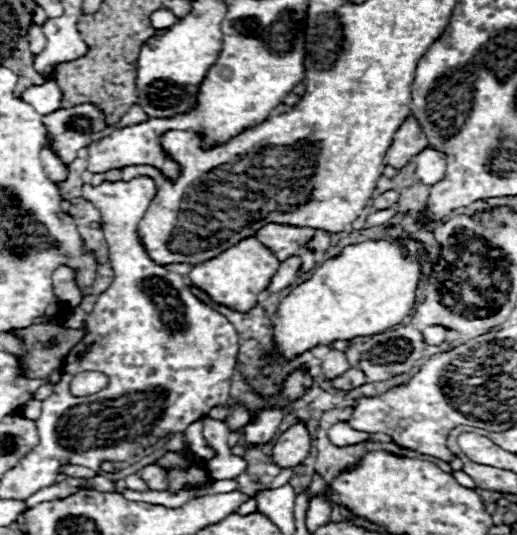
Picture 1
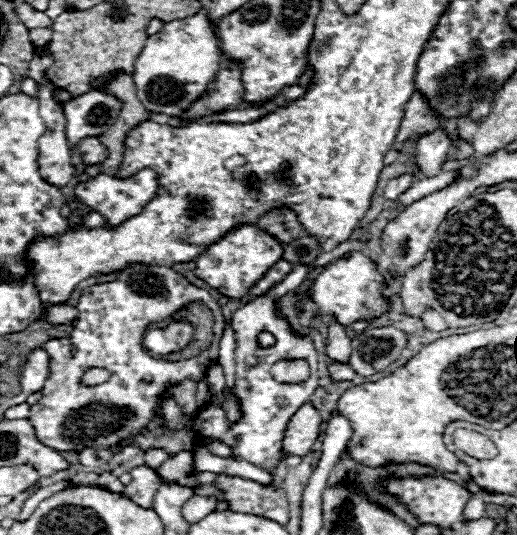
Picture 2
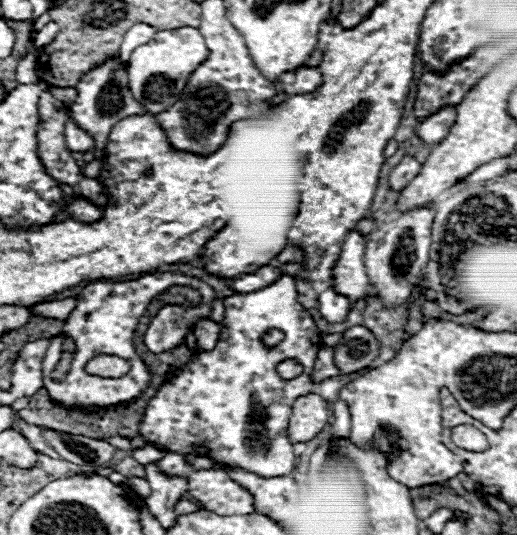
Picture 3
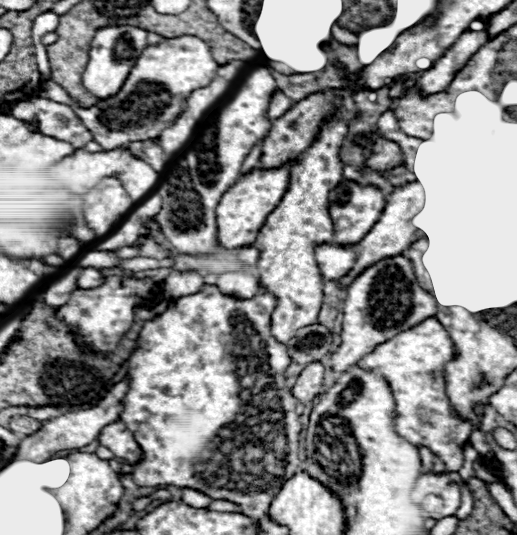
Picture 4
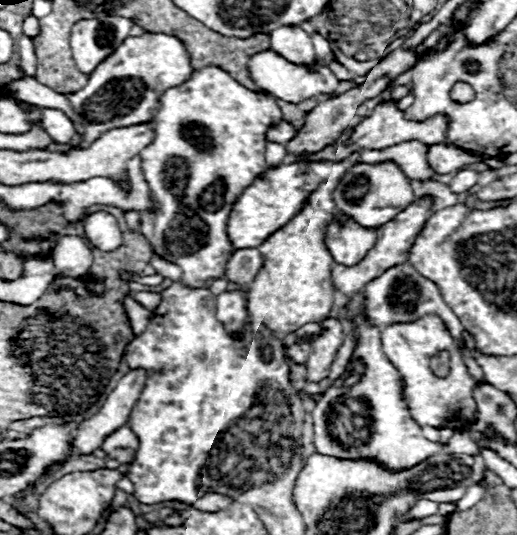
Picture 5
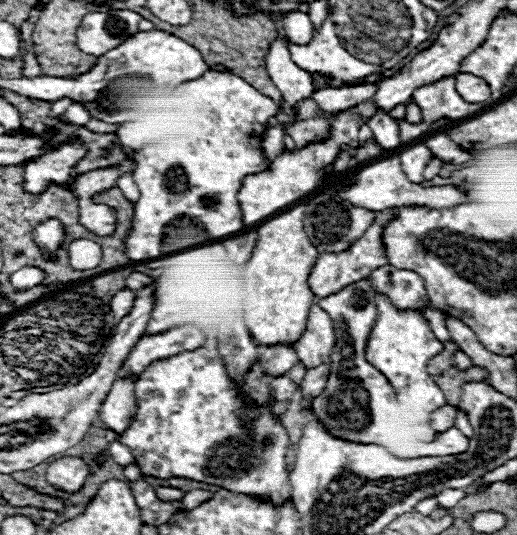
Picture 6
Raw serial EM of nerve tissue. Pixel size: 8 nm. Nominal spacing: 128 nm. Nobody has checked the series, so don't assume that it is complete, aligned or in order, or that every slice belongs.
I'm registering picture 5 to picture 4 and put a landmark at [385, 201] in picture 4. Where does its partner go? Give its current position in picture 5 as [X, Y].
[399, 199]

